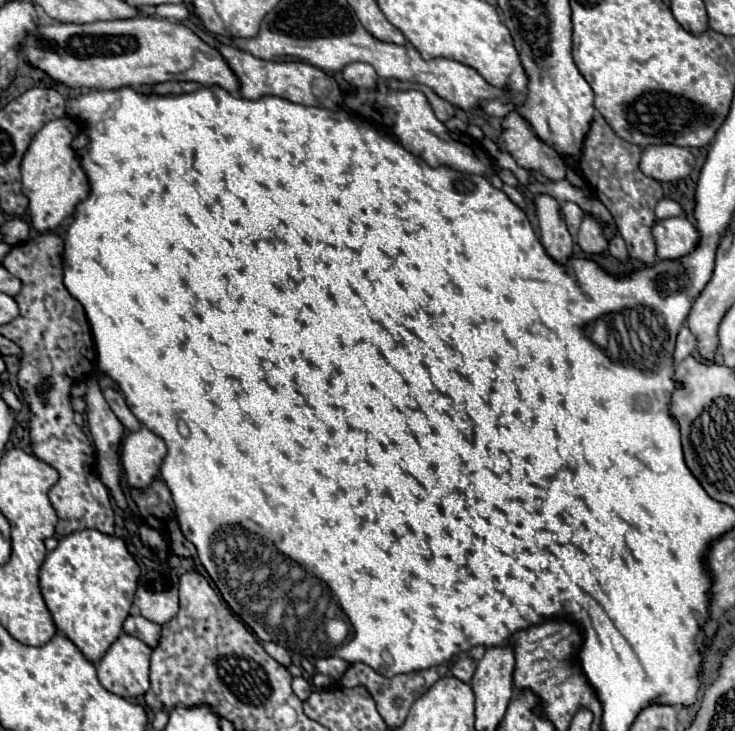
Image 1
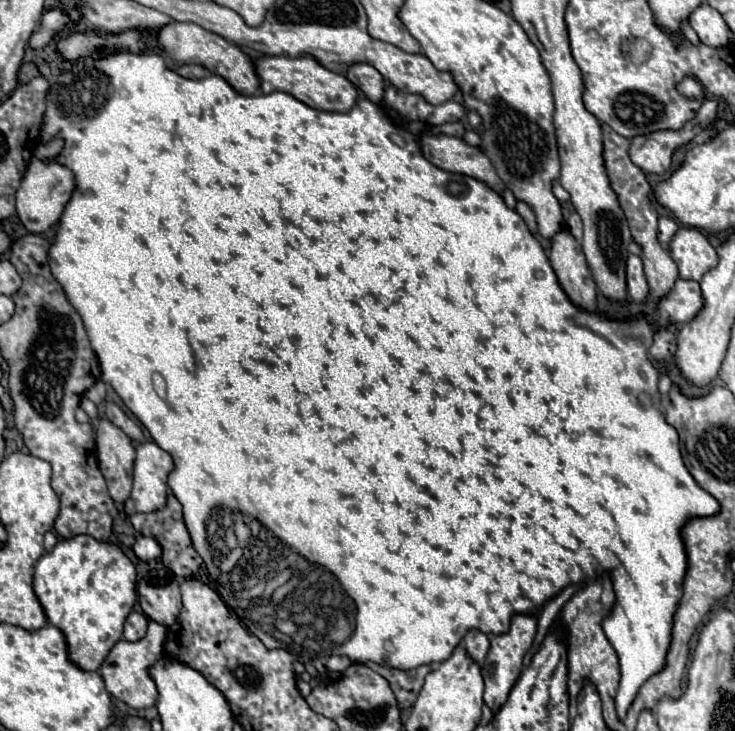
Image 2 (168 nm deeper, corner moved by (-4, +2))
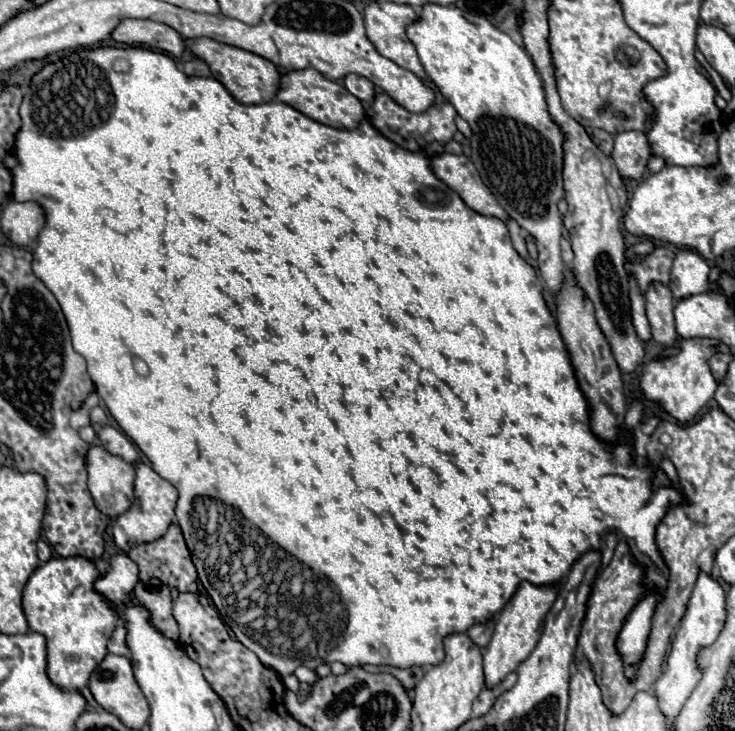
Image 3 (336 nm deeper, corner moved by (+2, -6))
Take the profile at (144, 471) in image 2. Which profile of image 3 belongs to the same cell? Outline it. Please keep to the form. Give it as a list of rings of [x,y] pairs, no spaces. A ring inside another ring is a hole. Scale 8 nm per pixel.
[[[136,463],[136,487],[134,487],[134,503],[122,513],[114,523],[114,541],[122,551],[130,551],[138,543],[154,541],[166,533],[168,525],[174,521],[174,505],[178,499],[178,491],[172,483],[162,479],[150,465]]]

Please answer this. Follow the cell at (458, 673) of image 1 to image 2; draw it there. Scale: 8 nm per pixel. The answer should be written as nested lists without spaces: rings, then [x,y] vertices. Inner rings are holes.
[[[472,629],[464,637],[464,647],[468,649],[468,653],[470,653],[470,657],[474,661],[482,663],[484,657],[486,657],[486,653],[488,653],[488,649],[490,649],[490,641],[488,641],[486,633],[482,633],[478,629]]]

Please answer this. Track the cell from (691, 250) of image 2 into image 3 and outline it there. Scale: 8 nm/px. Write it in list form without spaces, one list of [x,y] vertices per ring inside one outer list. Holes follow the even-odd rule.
[[[678,249],[672,265],[670,289],[676,299],[708,291],[710,267],[702,255],[692,249]]]

